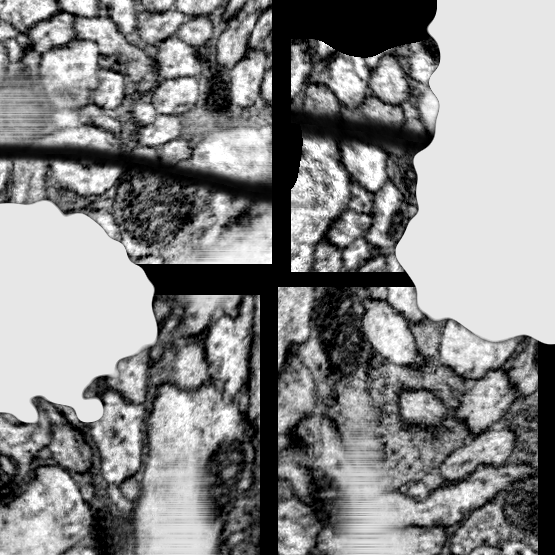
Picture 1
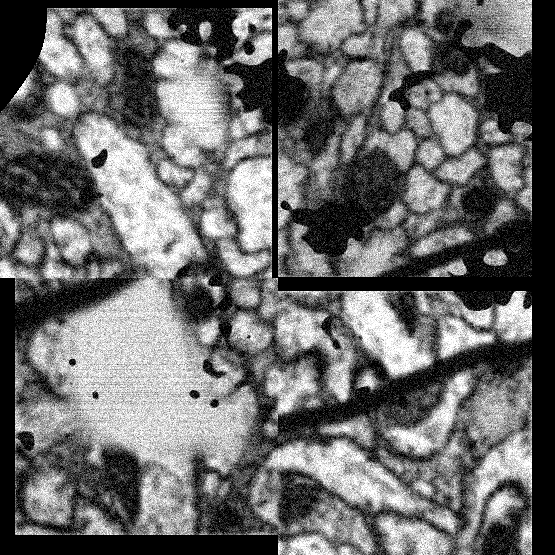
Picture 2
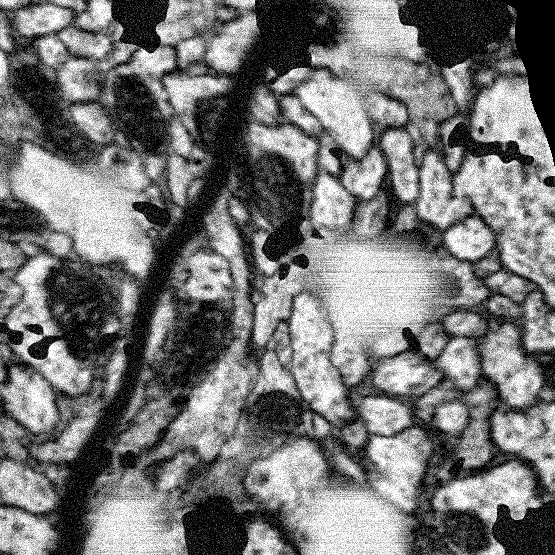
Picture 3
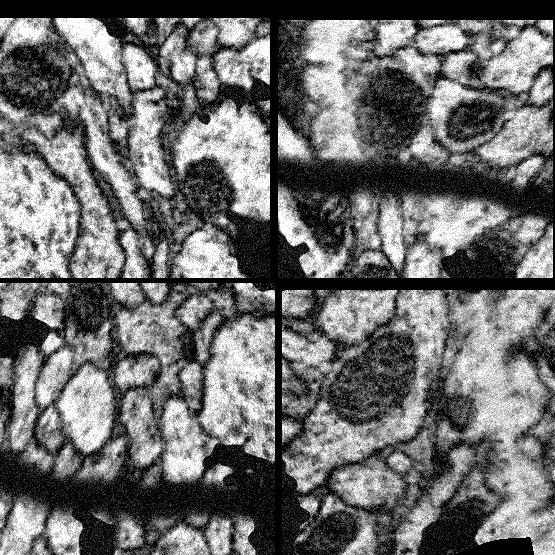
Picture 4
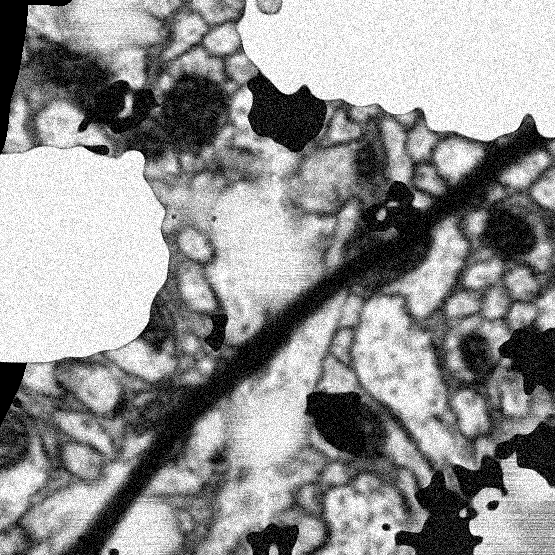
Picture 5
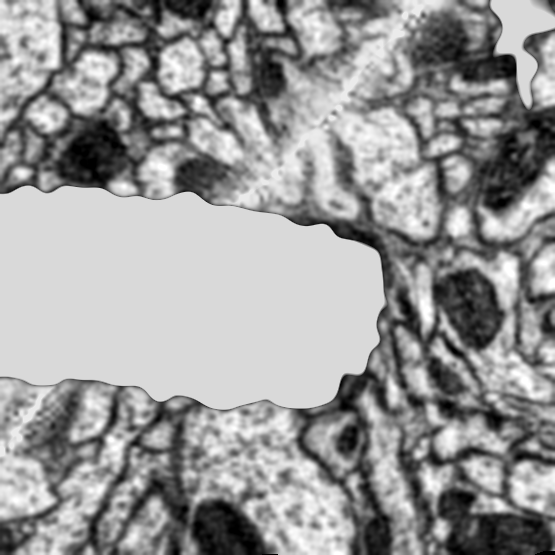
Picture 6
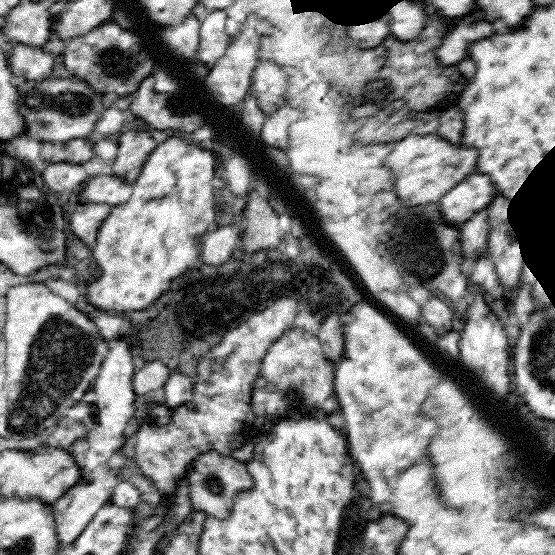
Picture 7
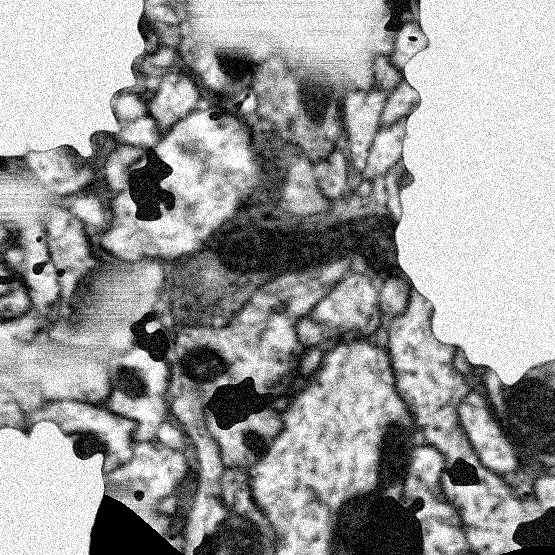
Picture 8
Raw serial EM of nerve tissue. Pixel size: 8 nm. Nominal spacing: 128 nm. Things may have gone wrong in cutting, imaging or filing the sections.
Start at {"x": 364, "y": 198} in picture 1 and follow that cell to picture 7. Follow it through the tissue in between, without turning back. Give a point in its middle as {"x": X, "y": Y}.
{"x": 472, "y": 235}

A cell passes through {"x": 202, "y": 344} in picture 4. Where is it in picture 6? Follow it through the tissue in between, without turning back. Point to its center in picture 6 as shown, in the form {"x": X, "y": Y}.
{"x": 71, "y": 9}

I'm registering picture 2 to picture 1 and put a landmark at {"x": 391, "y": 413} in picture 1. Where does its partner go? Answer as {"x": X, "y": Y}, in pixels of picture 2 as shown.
{"x": 453, "y": 415}

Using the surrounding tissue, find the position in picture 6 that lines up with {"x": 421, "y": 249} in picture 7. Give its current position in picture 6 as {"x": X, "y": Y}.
{"x": 86, "y": 152}

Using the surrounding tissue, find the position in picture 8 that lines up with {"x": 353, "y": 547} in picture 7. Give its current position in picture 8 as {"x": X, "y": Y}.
{"x": 396, "y": 477}

